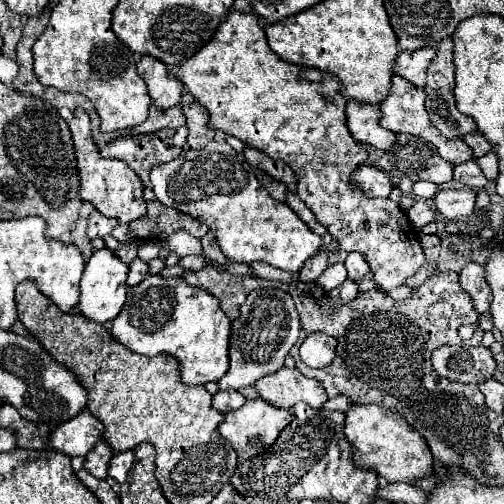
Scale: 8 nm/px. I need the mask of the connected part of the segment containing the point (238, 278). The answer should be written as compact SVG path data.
M205 266L199 272L185 272L183 278L189 284L197 284L209 292L215 292L215 296L219 296L221 300L221 308L225 308L223 312L227 312L231 320L237 318L239 306L247 298L247 290L257 290L259 286L269 286L271 282L271 280L263 280L255 276L219 272L219 270L213 270L211 266Z

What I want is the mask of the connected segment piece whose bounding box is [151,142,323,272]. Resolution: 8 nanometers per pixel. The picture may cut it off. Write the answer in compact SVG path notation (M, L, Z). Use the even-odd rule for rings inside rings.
M209 142L201 152L187 150L177 160L157 164L151 170L153 192L165 206L177 208L203 220L213 228L223 254L233 262L267 262L281 270L297 272L305 260L323 246L323 236L315 234L285 204L277 202L261 188L255 172L227 142Z

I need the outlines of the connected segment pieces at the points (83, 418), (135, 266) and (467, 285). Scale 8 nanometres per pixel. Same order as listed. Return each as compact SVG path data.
M81 412L53 430L49 446L67 456L87 456L97 440L101 440L101 420L89 416L89 412Z
M135 258L135 260L129 264L127 286L135 286L135 284L139 284L147 274L149 274L149 264L143 262L141 258Z
M469 262L459 274L459 282L471 294L471 298L475 302L475 310L479 314L487 312L489 300L491 300L491 288L485 280L485 266L481 266L477 262Z

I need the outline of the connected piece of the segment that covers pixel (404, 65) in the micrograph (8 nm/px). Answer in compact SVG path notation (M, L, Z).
M437 46L419 48L413 52L399 52L393 72L399 74L401 78L409 80L411 84L425 88L425 72L427 72L429 64L433 62L433 56L437 56Z

